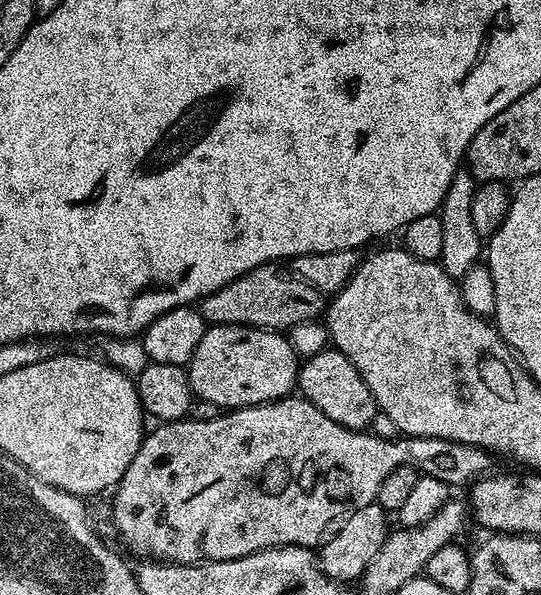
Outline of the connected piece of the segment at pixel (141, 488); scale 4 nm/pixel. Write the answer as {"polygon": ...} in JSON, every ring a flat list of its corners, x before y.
{"polygon":[[293,394,284,397,283,400,271,400,269,404,255,404,249,408,228,410,209,420,185,418,161,423,156,426,153,432,151,429,140,443,140,449,134,458,134,462,130,462,126,474,114,489,116,501,112,504,112,520,116,523,116,532,124,539,125,546,130,551,144,556,140,558,147,558,152,562,198,564,213,560,233,560,234,558,249,556,255,552,261,552,267,548,285,548,286,546,312,548,319,545,325,533,337,522,343,521,348,513,353,510,362,510,362,506,377,503,376,495,379,486,382,485,388,474,393,473,396,467,412,465,423,475,438,478,450,486,456,486,456,484,468,486,489,475,493,471,492,463,494,463,494,457,491,452,487,452,487,450,478,446,470,446,466,442,450,442,446,438,426,438,425,436,387,440,372,435,371,431,368,430,355,432,346,426,338,426,338,422,326,418,326,414,322,414,322,410,318,410,318,406,314,406,299,394]]}

